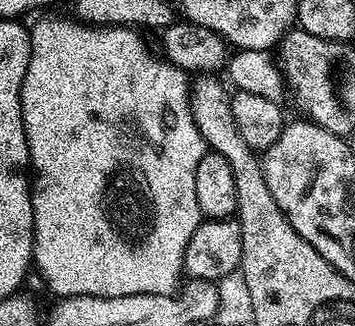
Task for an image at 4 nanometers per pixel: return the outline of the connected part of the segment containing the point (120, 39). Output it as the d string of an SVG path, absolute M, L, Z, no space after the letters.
M47 17L30 26L31 54L29 67L21 87L21 115L27 136L27 146L31 156L29 165L33 170L31 202L33 203L33 223L35 224L35 251L33 265L43 276L43 281L56 295L73 296L117 296L138 293L168 293L171 285L180 284L179 276L184 276L183 260L185 247L197 231L201 214L197 203L193 175L201 155L205 152L203 137L195 131L189 102L189 77L184 70L176 69L166 59L157 61L146 49L140 34L130 27L100 27L84 25L74 19Z

